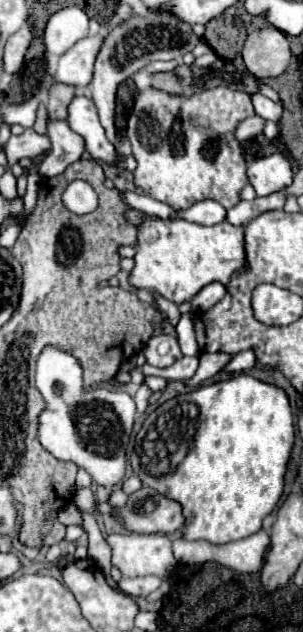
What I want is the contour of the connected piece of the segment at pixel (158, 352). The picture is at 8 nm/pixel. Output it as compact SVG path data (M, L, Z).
M155 336L143 346L147 364L157 366L157 368L167 368L175 360L179 360L183 354L179 350L179 342L173 336Z

